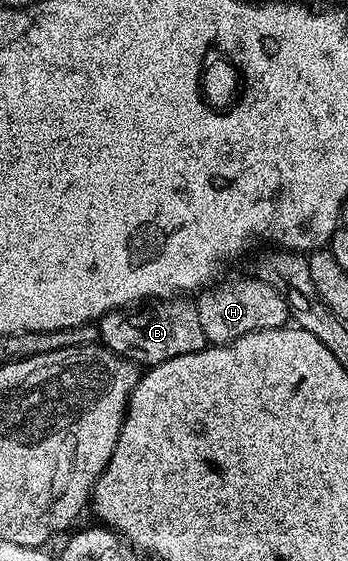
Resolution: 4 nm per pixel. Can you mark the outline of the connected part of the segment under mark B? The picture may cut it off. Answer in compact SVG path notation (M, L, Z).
M159 299L146 307L115 309L112 313L107 313L99 318L97 328L99 328L98 340L102 344L113 350L117 355L124 357L125 360L132 361L133 364L140 367L160 365L169 359L177 359L177 355L196 353L208 348L209 345L205 339L205 331L201 331L196 302L191 299Z

